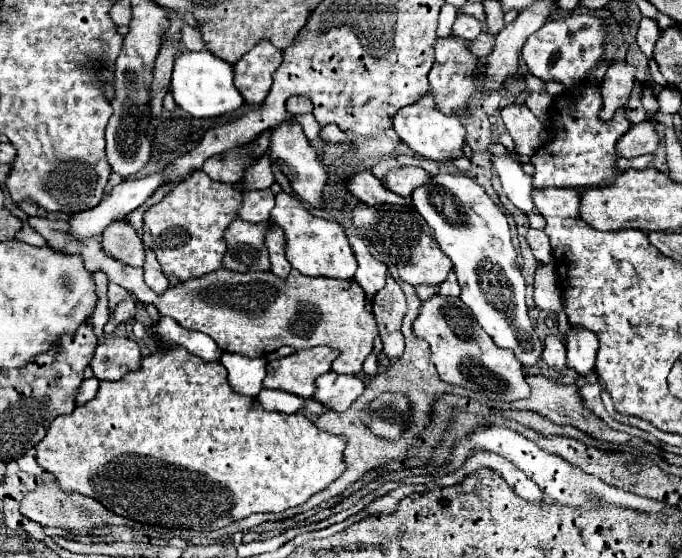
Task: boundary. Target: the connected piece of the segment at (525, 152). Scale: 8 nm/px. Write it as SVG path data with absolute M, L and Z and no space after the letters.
M511 104L501 110L505 128L513 136L515 150L521 156L531 156L541 146L541 132L545 130L539 118L525 104Z

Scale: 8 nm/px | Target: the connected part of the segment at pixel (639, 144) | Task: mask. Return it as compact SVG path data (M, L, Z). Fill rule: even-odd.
M651 122L633 124L631 130L619 140L617 150L623 158L637 158L641 154L653 154L659 148L661 140Z

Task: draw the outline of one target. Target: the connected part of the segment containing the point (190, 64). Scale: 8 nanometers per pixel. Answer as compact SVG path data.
M209 50L185 52L175 60L171 92L177 106L189 112L193 118L215 118L215 116L231 114L243 106L243 96L235 88L233 66L217 58Z

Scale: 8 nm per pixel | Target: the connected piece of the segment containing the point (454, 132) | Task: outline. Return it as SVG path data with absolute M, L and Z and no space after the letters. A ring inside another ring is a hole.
M431 96L421 98L419 102L405 106L395 114L393 128L399 134L399 138L417 154L423 158L435 160L435 162L447 162L447 160L457 160L463 156L463 146L465 146L465 128L459 122L457 116L445 116L435 108L435 102Z

